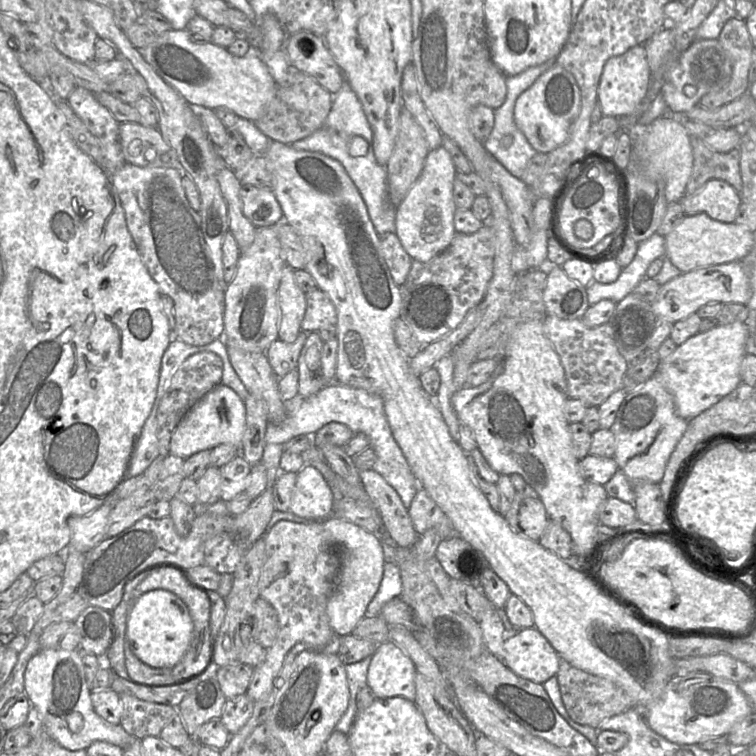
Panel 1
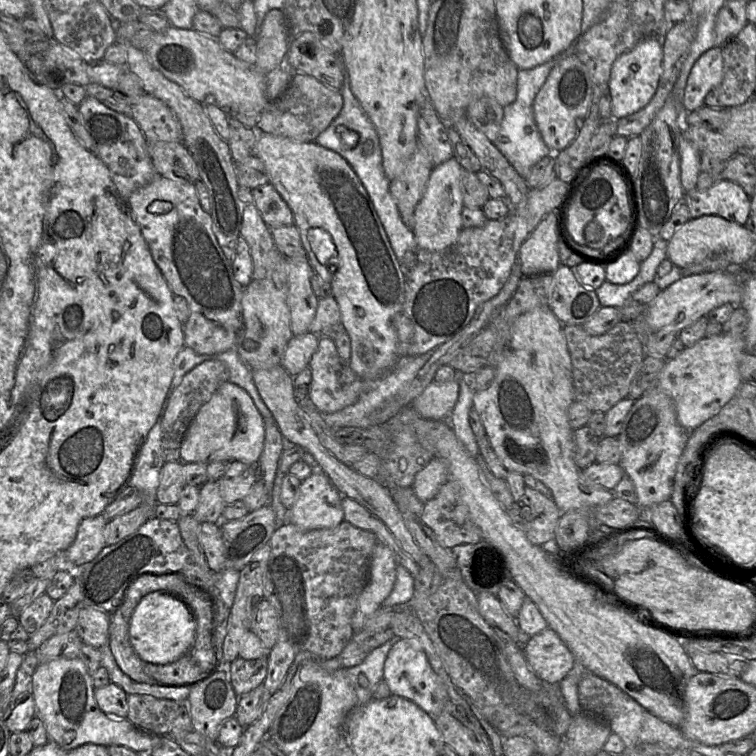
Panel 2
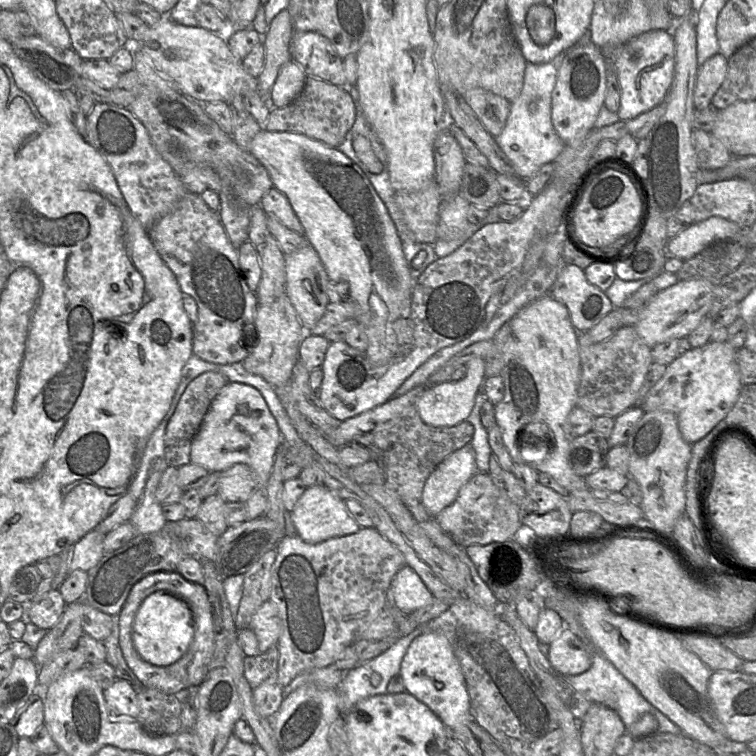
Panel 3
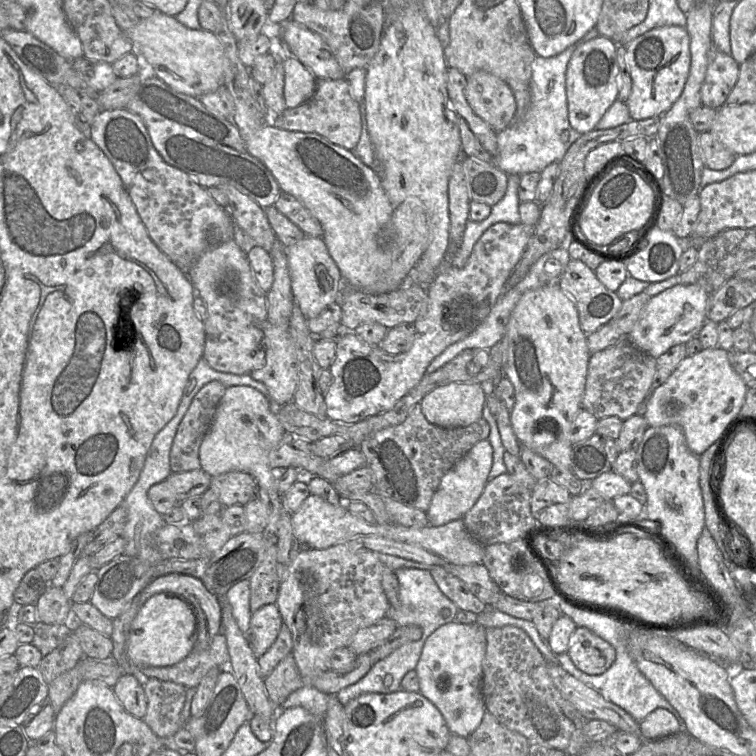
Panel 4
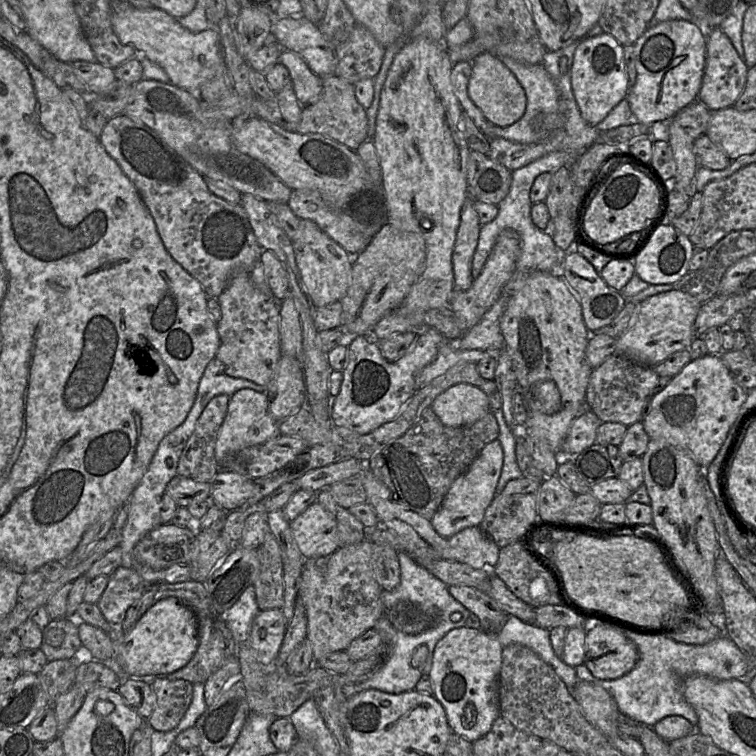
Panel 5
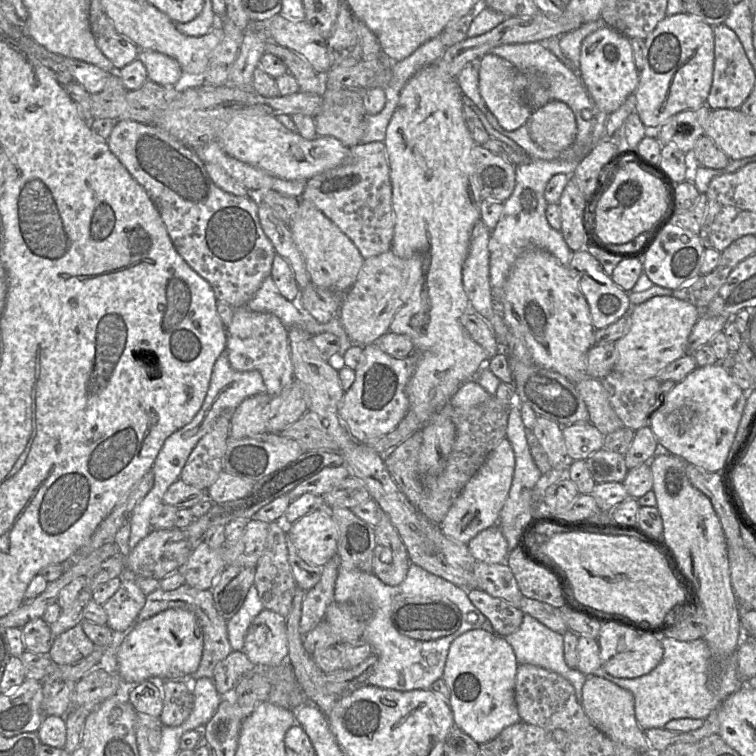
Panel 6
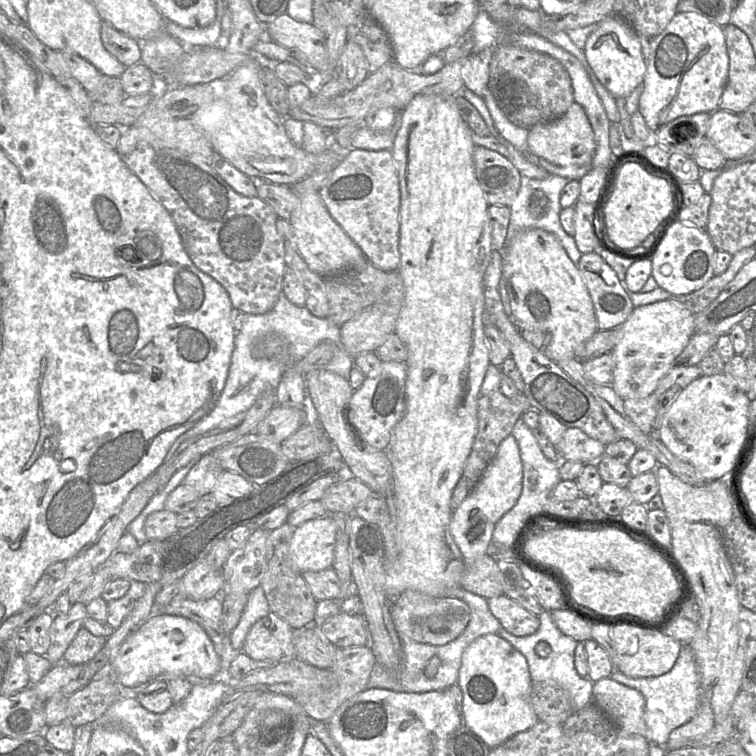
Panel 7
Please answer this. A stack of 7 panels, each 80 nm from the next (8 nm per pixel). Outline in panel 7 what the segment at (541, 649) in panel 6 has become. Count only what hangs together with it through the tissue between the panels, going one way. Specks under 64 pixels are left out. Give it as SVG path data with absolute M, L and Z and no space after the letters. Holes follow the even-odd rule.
M549 611L537 616L540 620L538 630L527 636L515 636L501 629L501 637L508 641L526 658L530 675L533 681L553 680L566 689L572 699L576 711L580 711L592 703L593 683L589 678L581 676L575 669L574 653L578 642L563 634L553 622ZM540 643L547 643L551 650L546 657L540 657L536 653L536 646Z

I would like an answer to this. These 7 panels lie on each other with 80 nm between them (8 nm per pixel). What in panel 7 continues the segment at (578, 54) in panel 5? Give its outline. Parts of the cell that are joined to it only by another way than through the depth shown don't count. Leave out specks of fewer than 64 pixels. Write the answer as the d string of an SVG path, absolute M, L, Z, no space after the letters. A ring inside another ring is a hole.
M611 15L588 37L584 46L587 64L592 73L615 98L626 98L643 83L646 59L643 57L641 39L622 18Z

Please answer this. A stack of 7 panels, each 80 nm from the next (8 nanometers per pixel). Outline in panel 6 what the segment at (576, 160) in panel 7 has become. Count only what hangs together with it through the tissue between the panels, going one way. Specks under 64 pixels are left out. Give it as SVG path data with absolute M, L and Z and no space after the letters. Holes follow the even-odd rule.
M550 101L534 110L526 125L534 142L546 151L566 153L576 140L575 115L560 101Z

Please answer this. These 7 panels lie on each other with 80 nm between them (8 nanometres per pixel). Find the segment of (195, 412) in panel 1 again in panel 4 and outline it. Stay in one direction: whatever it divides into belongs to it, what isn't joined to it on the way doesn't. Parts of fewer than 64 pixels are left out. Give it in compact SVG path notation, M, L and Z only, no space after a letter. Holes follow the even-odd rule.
M231 386L225 389L209 431L199 450L201 469L211 477L234 470L249 472L257 482L258 497L268 512L265 537L274 533L274 528L285 513L283 498L277 489L276 471L269 464L270 452L286 434L277 415L277 410L268 397L250 386Z

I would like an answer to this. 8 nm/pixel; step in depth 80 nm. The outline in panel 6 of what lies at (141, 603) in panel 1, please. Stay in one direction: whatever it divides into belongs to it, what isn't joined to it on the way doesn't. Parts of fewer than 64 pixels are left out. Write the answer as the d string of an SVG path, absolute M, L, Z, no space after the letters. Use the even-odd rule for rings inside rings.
M167 609L131 628L117 652L119 675L129 683L190 675L198 669L202 651L203 634L196 616L186 609Z

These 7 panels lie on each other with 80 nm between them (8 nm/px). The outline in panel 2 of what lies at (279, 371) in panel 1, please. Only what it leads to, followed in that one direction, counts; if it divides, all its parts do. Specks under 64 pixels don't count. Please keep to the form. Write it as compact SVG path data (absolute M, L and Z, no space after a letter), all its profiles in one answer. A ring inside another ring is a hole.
M309 332L294 336L286 346L280 366L292 376L304 371L318 348L319 338L320 335Z

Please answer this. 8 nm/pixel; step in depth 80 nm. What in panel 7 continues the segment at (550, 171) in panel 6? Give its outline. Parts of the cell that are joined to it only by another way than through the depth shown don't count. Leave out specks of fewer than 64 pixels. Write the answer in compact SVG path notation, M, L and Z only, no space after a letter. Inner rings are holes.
M549 175L545 179L534 179L527 176L521 176L521 186L517 197L510 207L510 222L508 226L507 244L518 233L527 229L543 229L553 233L566 250L570 259L577 265L582 253L577 248L573 236L566 233L560 222L560 212L562 206L560 204L561 193L568 180L557 175Z

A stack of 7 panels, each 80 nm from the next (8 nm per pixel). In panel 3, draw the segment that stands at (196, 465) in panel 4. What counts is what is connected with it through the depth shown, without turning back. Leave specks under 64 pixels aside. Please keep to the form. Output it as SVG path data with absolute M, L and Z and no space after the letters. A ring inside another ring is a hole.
M209 371L197 376L188 384L166 426L165 458L169 466L180 468L191 463L192 441L213 399L227 383L225 376Z

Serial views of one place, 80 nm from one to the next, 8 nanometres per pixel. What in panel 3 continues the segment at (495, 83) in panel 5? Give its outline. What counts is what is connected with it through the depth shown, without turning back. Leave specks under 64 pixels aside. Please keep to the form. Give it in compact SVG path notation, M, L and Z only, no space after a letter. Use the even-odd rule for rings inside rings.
M472 88L465 94L466 103L486 130L496 137L506 124L511 101L484 88Z

